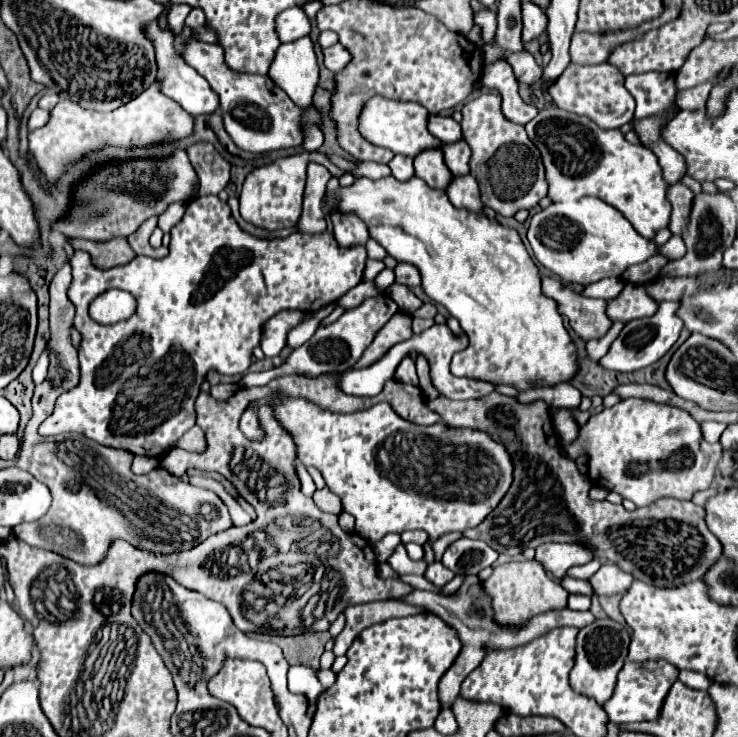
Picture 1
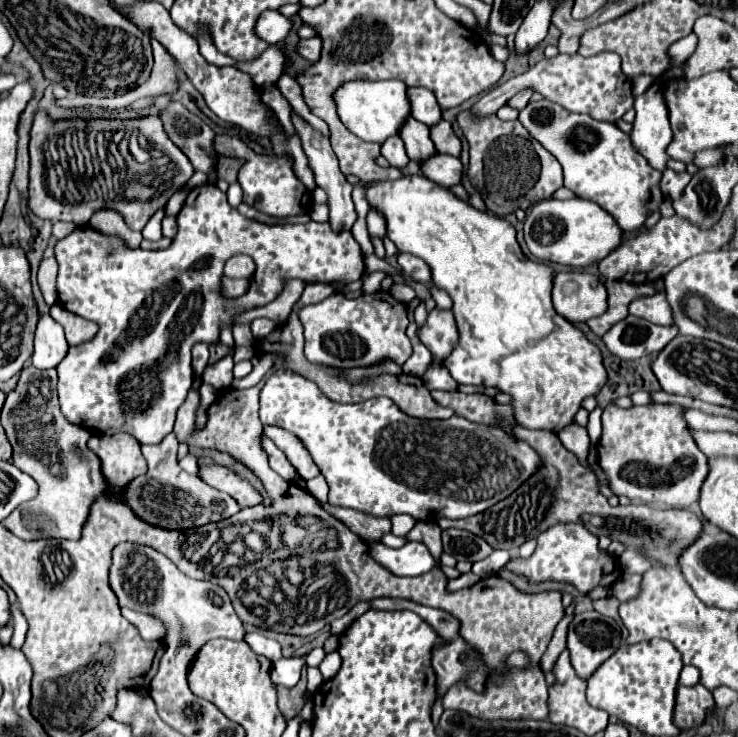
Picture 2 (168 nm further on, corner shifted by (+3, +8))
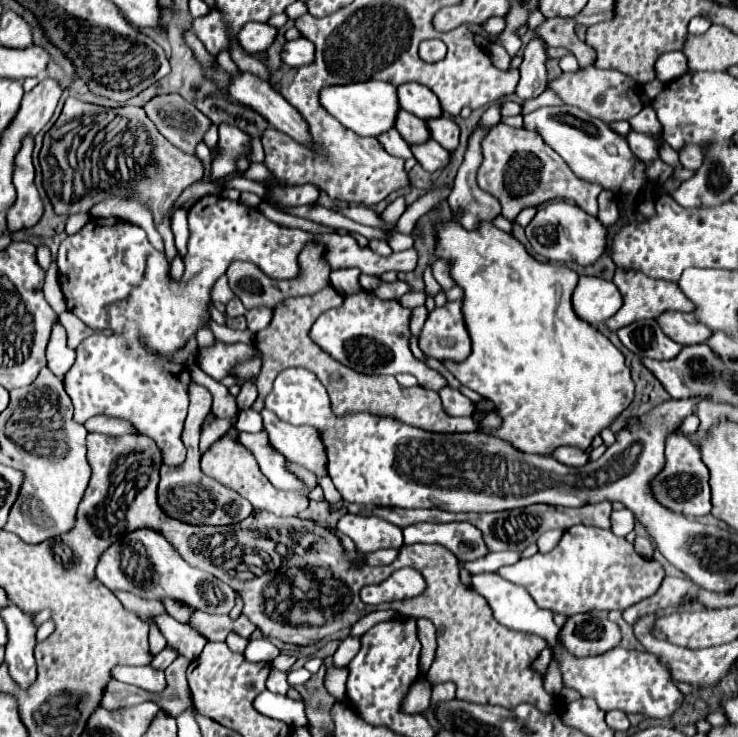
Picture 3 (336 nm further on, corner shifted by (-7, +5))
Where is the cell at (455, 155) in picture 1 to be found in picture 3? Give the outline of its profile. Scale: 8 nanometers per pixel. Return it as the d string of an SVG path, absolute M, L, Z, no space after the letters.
M449 117L427 119L427 127L431 133L431 139L435 139L443 149L455 151L455 147L459 145L459 127L453 119Z

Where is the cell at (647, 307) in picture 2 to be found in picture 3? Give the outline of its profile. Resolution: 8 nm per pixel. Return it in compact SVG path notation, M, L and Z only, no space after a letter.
M667 311L657 319L657 323L661 325L661 329L667 337L675 339L683 347L707 343L707 339L711 337L711 329L703 327L703 323L697 323L693 313Z

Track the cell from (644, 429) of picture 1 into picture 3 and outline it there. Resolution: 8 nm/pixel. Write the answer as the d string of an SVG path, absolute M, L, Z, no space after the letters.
M669 435L667 447L665 447L667 465L665 469L655 477L653 481L653 495L661 505L665 505L671 511L689 515L689 517L701 517L711 513L711 491L709 491L709 469L701 461L701 453L693 443L685 437Z

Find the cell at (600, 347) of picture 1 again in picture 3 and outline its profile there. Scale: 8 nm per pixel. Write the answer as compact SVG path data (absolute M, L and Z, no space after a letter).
M615 269L615 275L613 275L613 283L617 285L619 293L623 295L623 307L619 313L615 313L609 321L607 321L607 327L611 331L617 331L621 327L625 327L627 323L633 323L633 321L639 321L639 319L657 319L661 313L665 311L683 311L683 313L693 313L695 311L695 305L683 295L683 291L679 289L677 283L671 283L671 281L663 281L663 279L651 279L639 271L633 271L633 269Z

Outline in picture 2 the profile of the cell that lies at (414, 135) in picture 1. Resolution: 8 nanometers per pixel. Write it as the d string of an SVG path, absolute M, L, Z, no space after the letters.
M353 80L353 82L345 82L335 92L335 102L337 102L337 112L339 112L341 122L347 126L347 130L351 130L357 138L361 138L365 142L383 144L389 136L399 134L401 126L411 116L407 86L401 84L401 80L379 80L379 82Z

